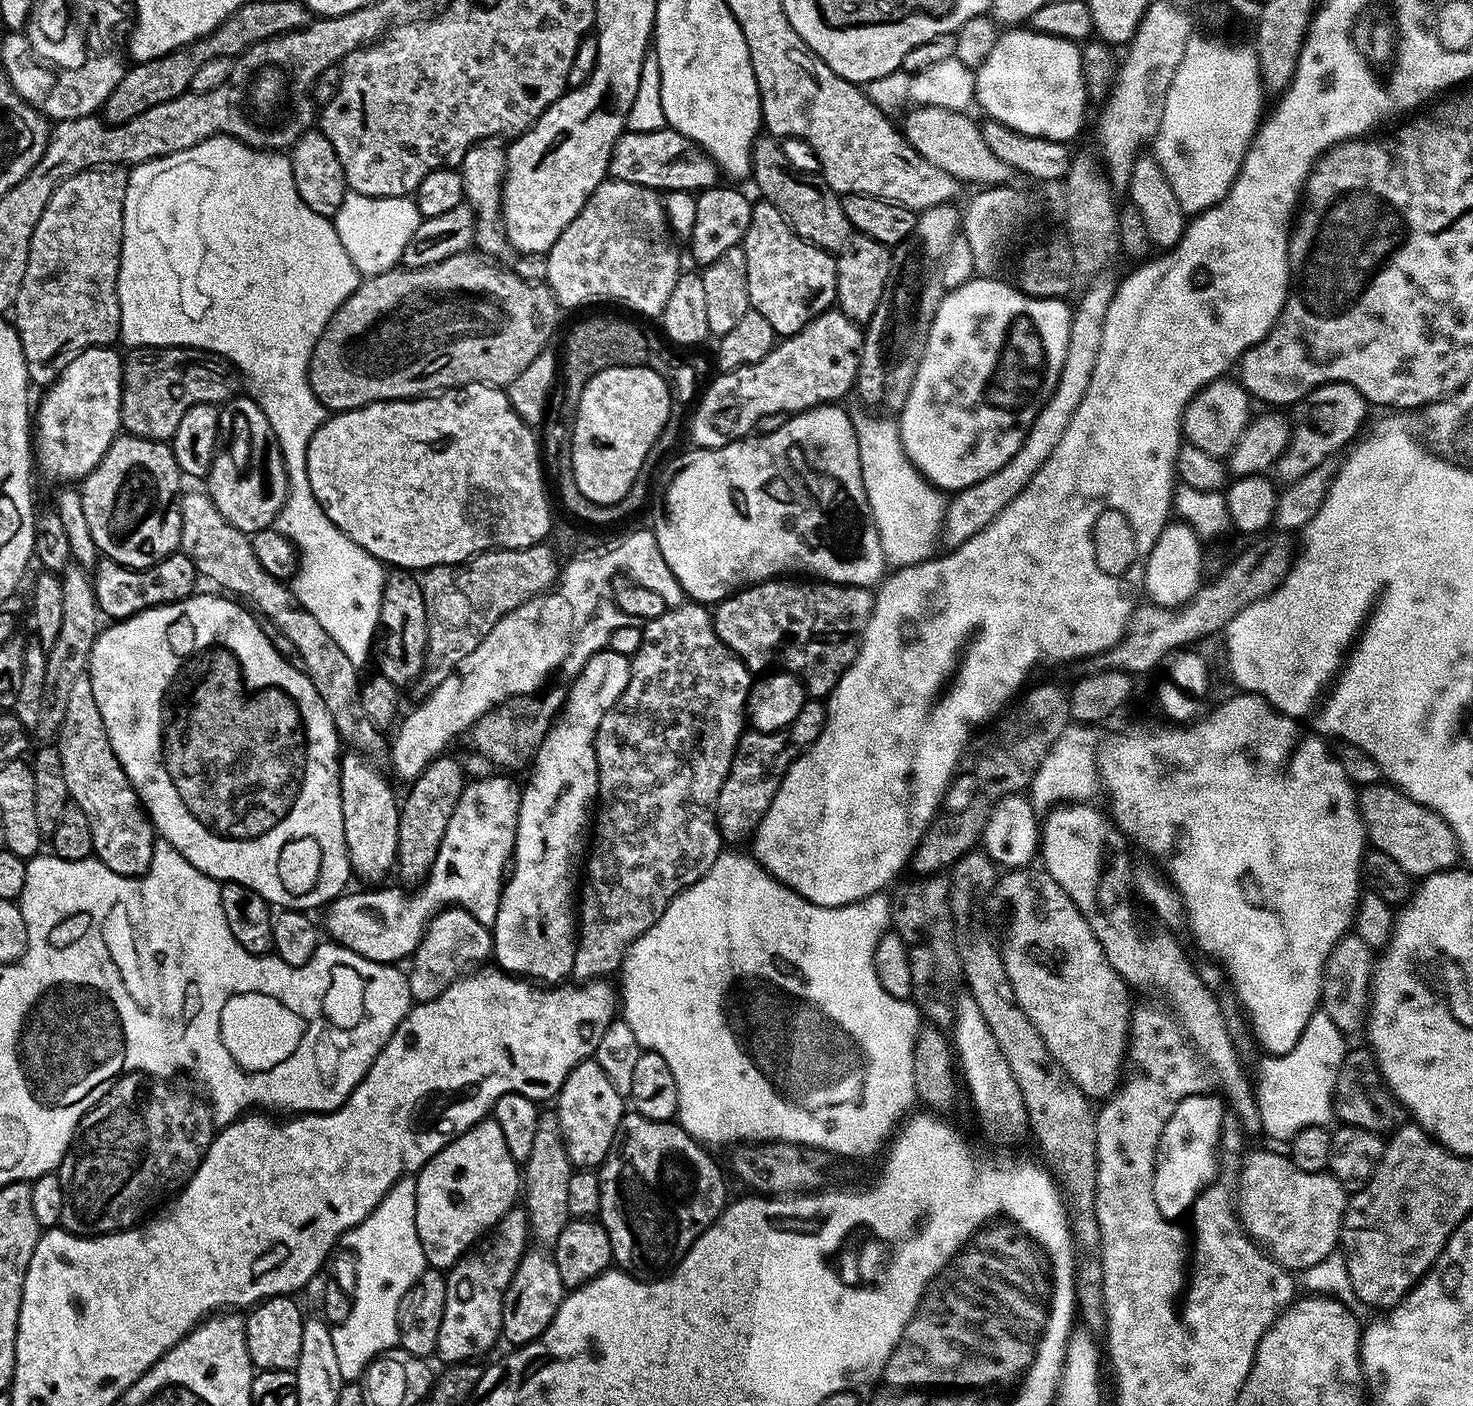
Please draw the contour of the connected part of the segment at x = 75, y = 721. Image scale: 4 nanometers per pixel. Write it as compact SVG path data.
M87 675L80 676L71 689L62 736L64 736L64 744L62 743L60 757L64 762L64 777L68 795L71 803L77 804L86 814L86 818L90 818L92 851L95 859L99 860L101 864L105 864L110 870L114 870L114 874L143 876L154 858L158 833L152 827L152 819L144 811L136 787L130 782L122 762L118 762L118 758L114 754L114 746L108 737L108 728L102 722L102 710L98 710L98 702L94 698L94 686Z

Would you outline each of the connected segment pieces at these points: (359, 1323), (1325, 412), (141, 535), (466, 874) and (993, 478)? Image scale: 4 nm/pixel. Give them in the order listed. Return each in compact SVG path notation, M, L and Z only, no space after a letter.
M405 1178L398 1181L393 1188L374 1206L374 1210L357 1228L351 1229L350 1237L356 1243L354 1253L357 1260L357 1288L352 1296L350 1318L339 1321L332 1328L334 1354L338 1354L338 1370L342 1370L345 1382L356 1382L363 1377L364 1369L368 1367L376 1356L397 1347L400 1335L396 1325L398 1302L402 1298L405 1288L409 1288L425 1270L424 1251L422 1242L418 1238L416 1225L416 1181Z
M1323 384L1315 388L1310 395L1291 409L1292 437L1286 450L1276 460L1275 479L1284 484L1298 482L1298 478L1310 474L1314 466L1322 466L1322 462L1333 459L1339 448L1347 449L1361 435L1368 411L1370 411L1368 401L1354 386Z
M127 434L117 436L114 443L106 450L102 462L98 462L95 470L89 476L84 477L82 483L79 485L82 510L86 514L86 522L90 525L90 538L94 538L97 549L107 559L118 562L127 568L149 568L158 562L162 562L162 558L166 558L170 553L177 551L180 546L180 535L182 534L182 516L180 514L180 501L178 499L182 492L180 480L182 481L182 473L172 453L171 443L163 440L147 440L146 438L138 438L137 436Z
M500 776L478 781L473 792L471 789L462 794L450 826L446 826L438 858L418 890L409 891L412 892L409 896L400 886L388 889L376 886L373 892L345 891L323 909L323 931L327 935L329 932L335 943L354 950L354 954L362 954L362 958L370 958L370 962L396 964L407 961L416 951L424 937L424 927L442 908L464 908L478 922L495 924L506 869L516 850L519 817L518 788L516 792L515 786Z
M1105 270L1087 281L1088 289L1080 296L1080 301L1072 308L1072 325L1070 338L1066 346L1066 359L1062 362L1062 370L1058 374L1058 382L1048 396L1048 401L1038 410L1034 422L1028 427L1022 446L1018 446L1018 454L1002 466L1002 470L994 470L982 482L974 482L974 486L966 486L955 493L947 501L944 509L944 527L942 529L942 544L945 549L957 548L962 542L974 538L978 530L990 526L1022 490L1038 474L1042 462L1054 454L1054 446L1058 446L1062 434L1066 434L1066 426L1070 426L1070 418L1074 418L1074 410L1082 402L1082 394L1090 387L1090 378L1094 378L1094 366L1098 363L1098 350L1102 346L1102 330L1106 322L1106 310L1116 299L1117 277L1111 276L1111 271Z

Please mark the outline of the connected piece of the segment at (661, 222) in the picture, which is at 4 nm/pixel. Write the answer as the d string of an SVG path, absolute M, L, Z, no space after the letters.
M605 178L590 194L590 198L582 206L582 210L576 215L574 222L570 222L570 226L566 226L566 230L562 230L558 242L554 242L554 246L546 253L548 262L546 266L546 274L548 275L546 283L548 289L552 292L553 298L556 299L557 305L561 309L576 308L579 304L590 303L591 300L624 300L626 307L633 308L634 311L641 312L644 316L659 317L666 306L666 298L670 298L670 290L674 290L674 282L678 282L682 271L680 252L676 249L675 242L677 243L674 239L674 233L668 226L668 216L664 213L664 201L661 193L657 192L654 188L634 186L630 182Z

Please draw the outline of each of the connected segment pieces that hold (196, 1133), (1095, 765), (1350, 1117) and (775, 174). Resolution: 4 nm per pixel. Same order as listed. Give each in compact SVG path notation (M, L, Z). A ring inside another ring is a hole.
M125 1072L112 1081L107 1092L108 1096L101 1095L95 1106L78 1122L78 1126L72 1134L70 1146L58 1169L58 1175L62 1182L62 1218L59 1227L63 1228L65 1232L72 1232L75 1236L103 1236L110 1232L123 1232L126 1228L137 1227L149 1215L147 1212L155 1204L162 1203L164 1199L167 1201L173 1194L179 1193L180 1189L187 1184L188 1179L195 1174L196 1167L204 1161L204 1155L208 1153L208 1147L212 1145L214 1121L211 1107L203 1099L195 1100L186 1089L175 1088L172 1082L145 1076L142 1072Z
M1069 724L1034 774L1030 785L1030 800L1037 809L1048 810L1057 802L1088 802L1092 795L1101 791L1100 754L1102 739L1099 727L1090 724Z
M1367 1047L1345 1051L1344 1061L1336 1075L1332 1091L1332 1114L1341 1125L1388 1134L1405 1123L1406 1113L1392 1091L1388 1089L1376 1065L1376 1058Z
M764 134L756 141L752 148L751 183L756 183L756 188L761 192L763 203L774 206L778 214L792 227L796 233L809 240L814 246L825 248L827 252L835 253L844 247L854 229L842 214L840 196L824 181L823 176L815 171L803 172L792 165L792 160L780 149L781 141L771 135Z

